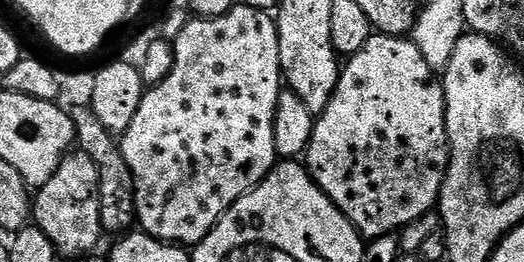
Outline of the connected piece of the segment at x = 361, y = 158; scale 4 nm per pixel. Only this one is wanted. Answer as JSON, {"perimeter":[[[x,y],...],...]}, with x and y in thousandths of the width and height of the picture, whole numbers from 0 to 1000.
{"perimeter":[[[727,130],[708,134],[702,160],[685,198],[677,198],[651,248],[645,279],[645,324],[626,389],[622,416],[599,462],[595,527],[580,584],[580,626],[588,645],[599,698],[615,721],[616,740],[635,771],[656,821],[676,851],[677,878],[685,901],[700,920],[710,920],[761,878],[800,840],[834,782],[838,748],[844,744],[844,695],[847,645],[855,622],[855,553],[851,542],[851,363],[844,340],[844,309],[809,237],[809,206],[792,176],[788,149],[765,137],[731,137]]]}

